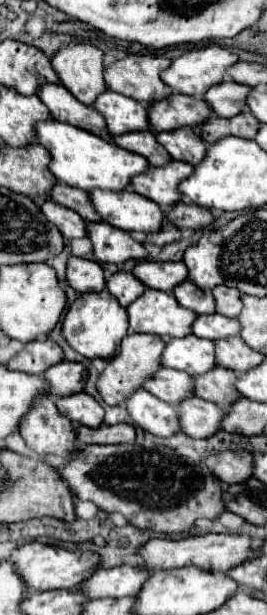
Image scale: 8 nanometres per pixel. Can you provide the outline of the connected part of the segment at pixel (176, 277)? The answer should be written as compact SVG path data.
M140 261L132 271L146 287L158 291L172 291L184 279L188 279L188 267L180 263L158 263L158 261Z

